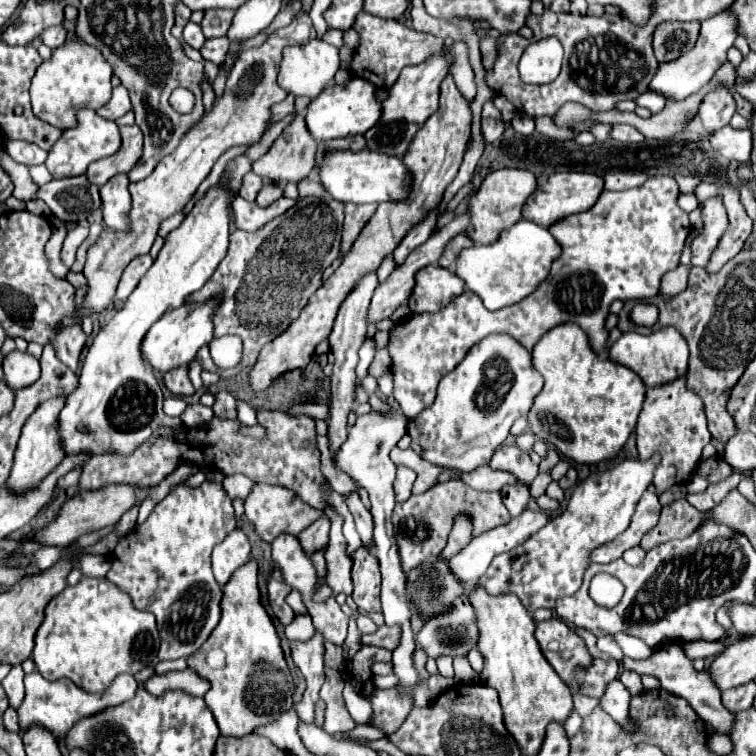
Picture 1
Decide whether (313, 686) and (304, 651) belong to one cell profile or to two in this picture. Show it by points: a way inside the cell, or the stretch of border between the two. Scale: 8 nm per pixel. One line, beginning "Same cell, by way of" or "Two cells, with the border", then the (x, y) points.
Same cell, by way of (308, 672)

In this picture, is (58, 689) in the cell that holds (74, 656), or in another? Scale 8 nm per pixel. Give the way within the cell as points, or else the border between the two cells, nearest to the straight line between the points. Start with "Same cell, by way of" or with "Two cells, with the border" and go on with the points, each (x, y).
Two cells, with the border (36, 669), (41, 673), (41, 676), (45, 677), (45, 680), (53, 681), (59, 678), (66, 678), (85, 692), (101, 692)

